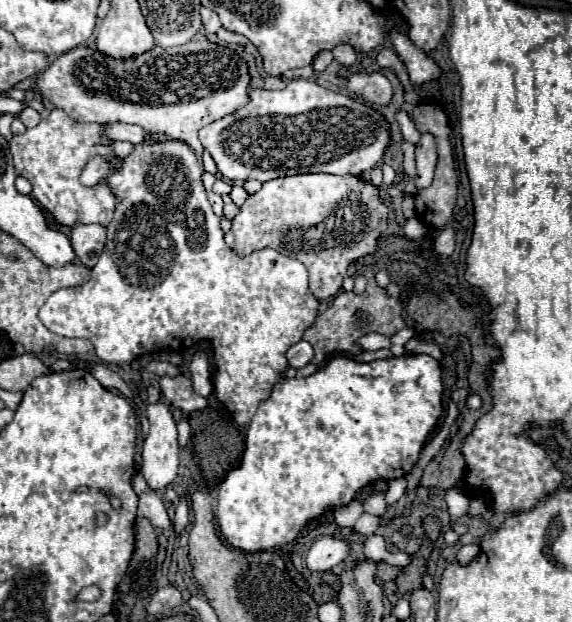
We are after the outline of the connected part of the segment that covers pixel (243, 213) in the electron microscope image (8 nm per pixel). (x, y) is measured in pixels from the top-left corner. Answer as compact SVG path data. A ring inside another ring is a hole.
M299 174L299 176L285 176L265 182L259 192L247 198L247 202L239 208L239 214L231 222L233 222L233 234L239 256L247 256L255 250L263 250L269 246L285 256L297 258L309 270L311 294L317 300L325 300L341 290L341 282L353 260L375 252L377 240L387 230L389 224L389 206L379 198L377 186L361 178L355 178L351 174L347 176Z

